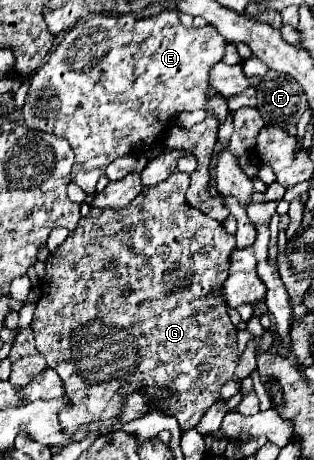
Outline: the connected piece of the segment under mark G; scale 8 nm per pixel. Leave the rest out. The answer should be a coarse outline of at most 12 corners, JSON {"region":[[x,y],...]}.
{"region":[[172,172],[90,208],[46,260],[32,330],[60,424],[238,366],[236,240]]}

